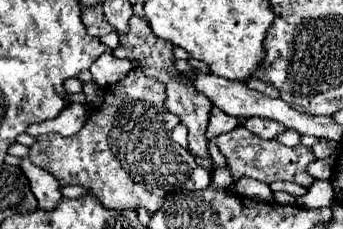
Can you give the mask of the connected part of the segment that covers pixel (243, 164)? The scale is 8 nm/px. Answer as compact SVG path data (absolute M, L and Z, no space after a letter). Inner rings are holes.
M238 126L232 132L216 136L214 142L220 148L220 152L226 156L234 182L238 182L240 178L254 178L254 180L260 180L266 184L272 184L276 180L288 180L288 182L296 182L306 188L312 186L312 182L314 182L314 178L306 172L306 166L314 160L314 152L308 146L300 144L296 148L288 148L288 146L280 144L278 140L258 138L256 134L248 132L244 126Z

